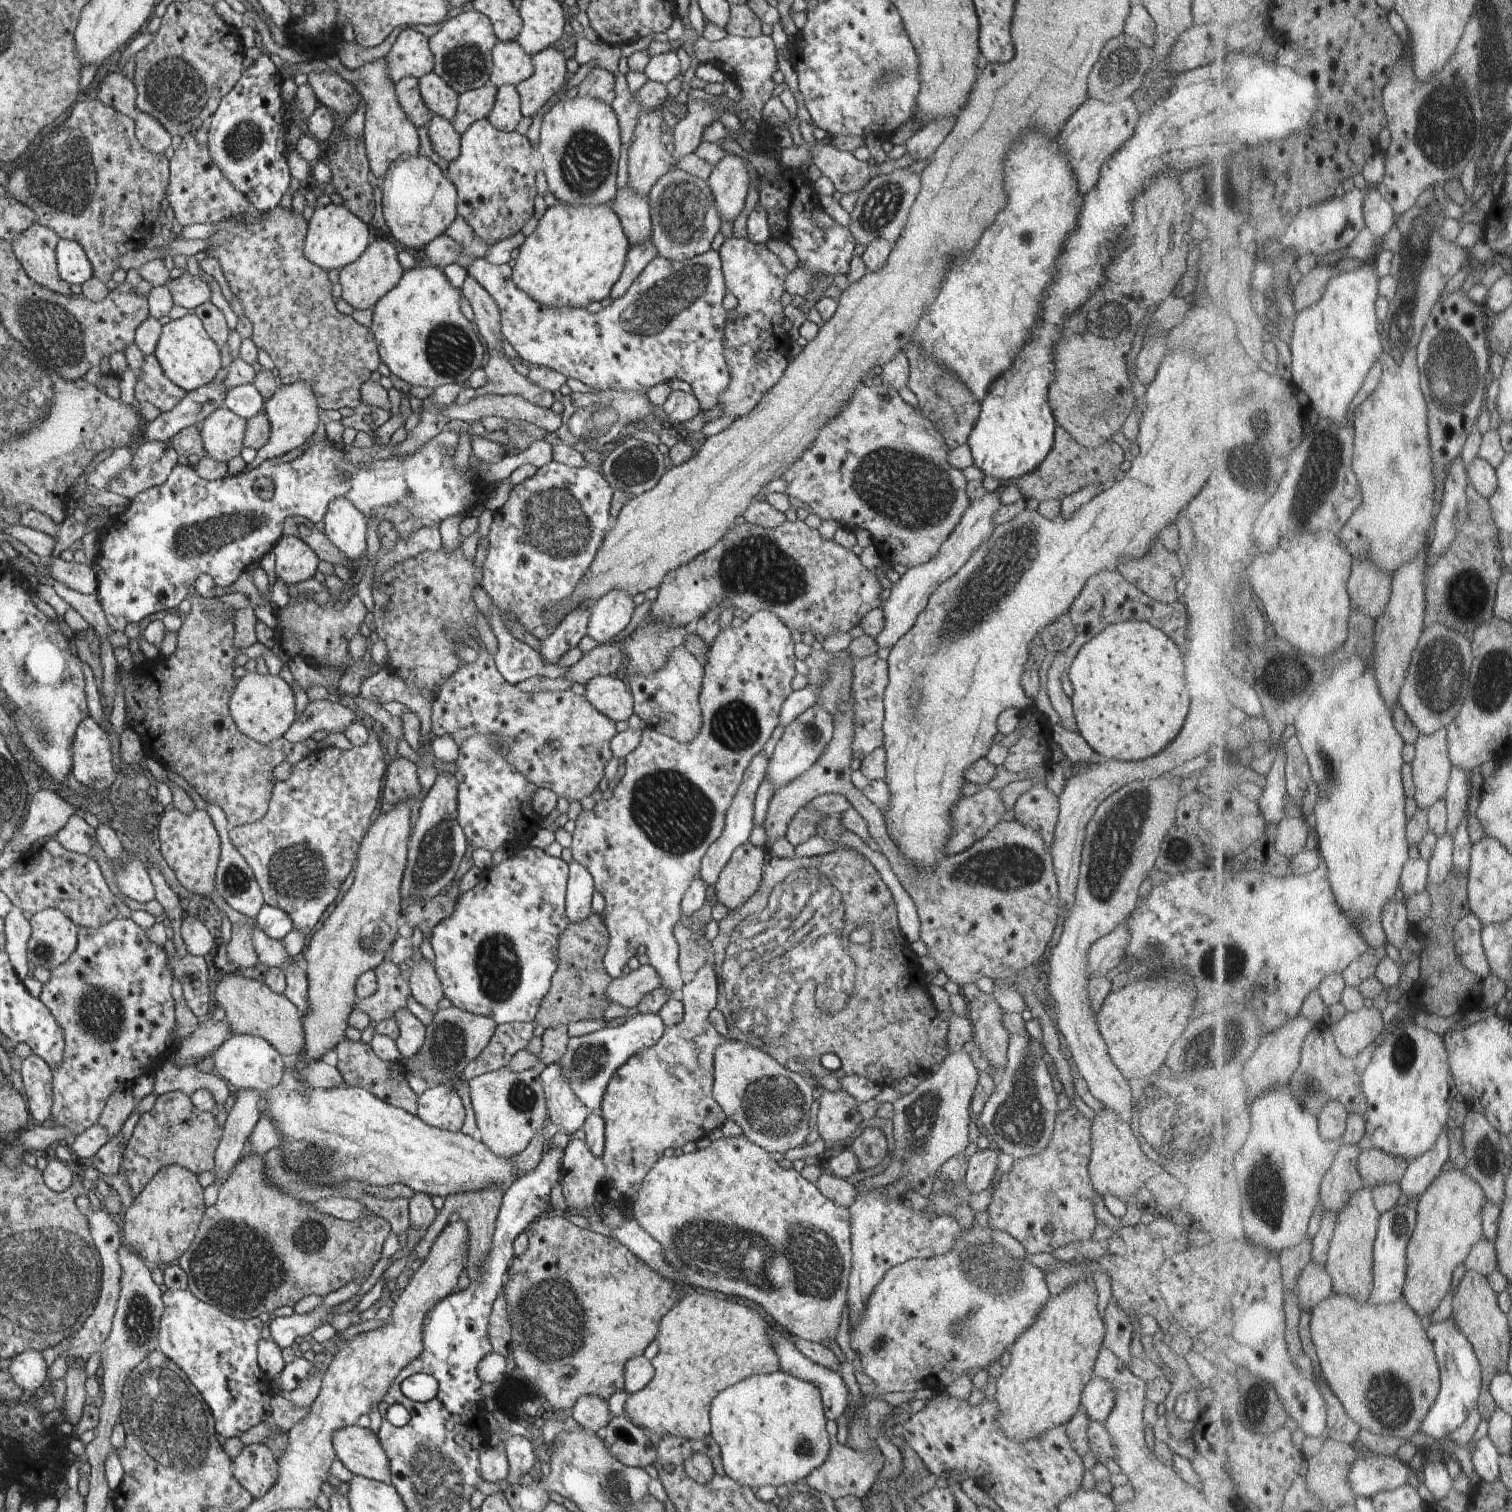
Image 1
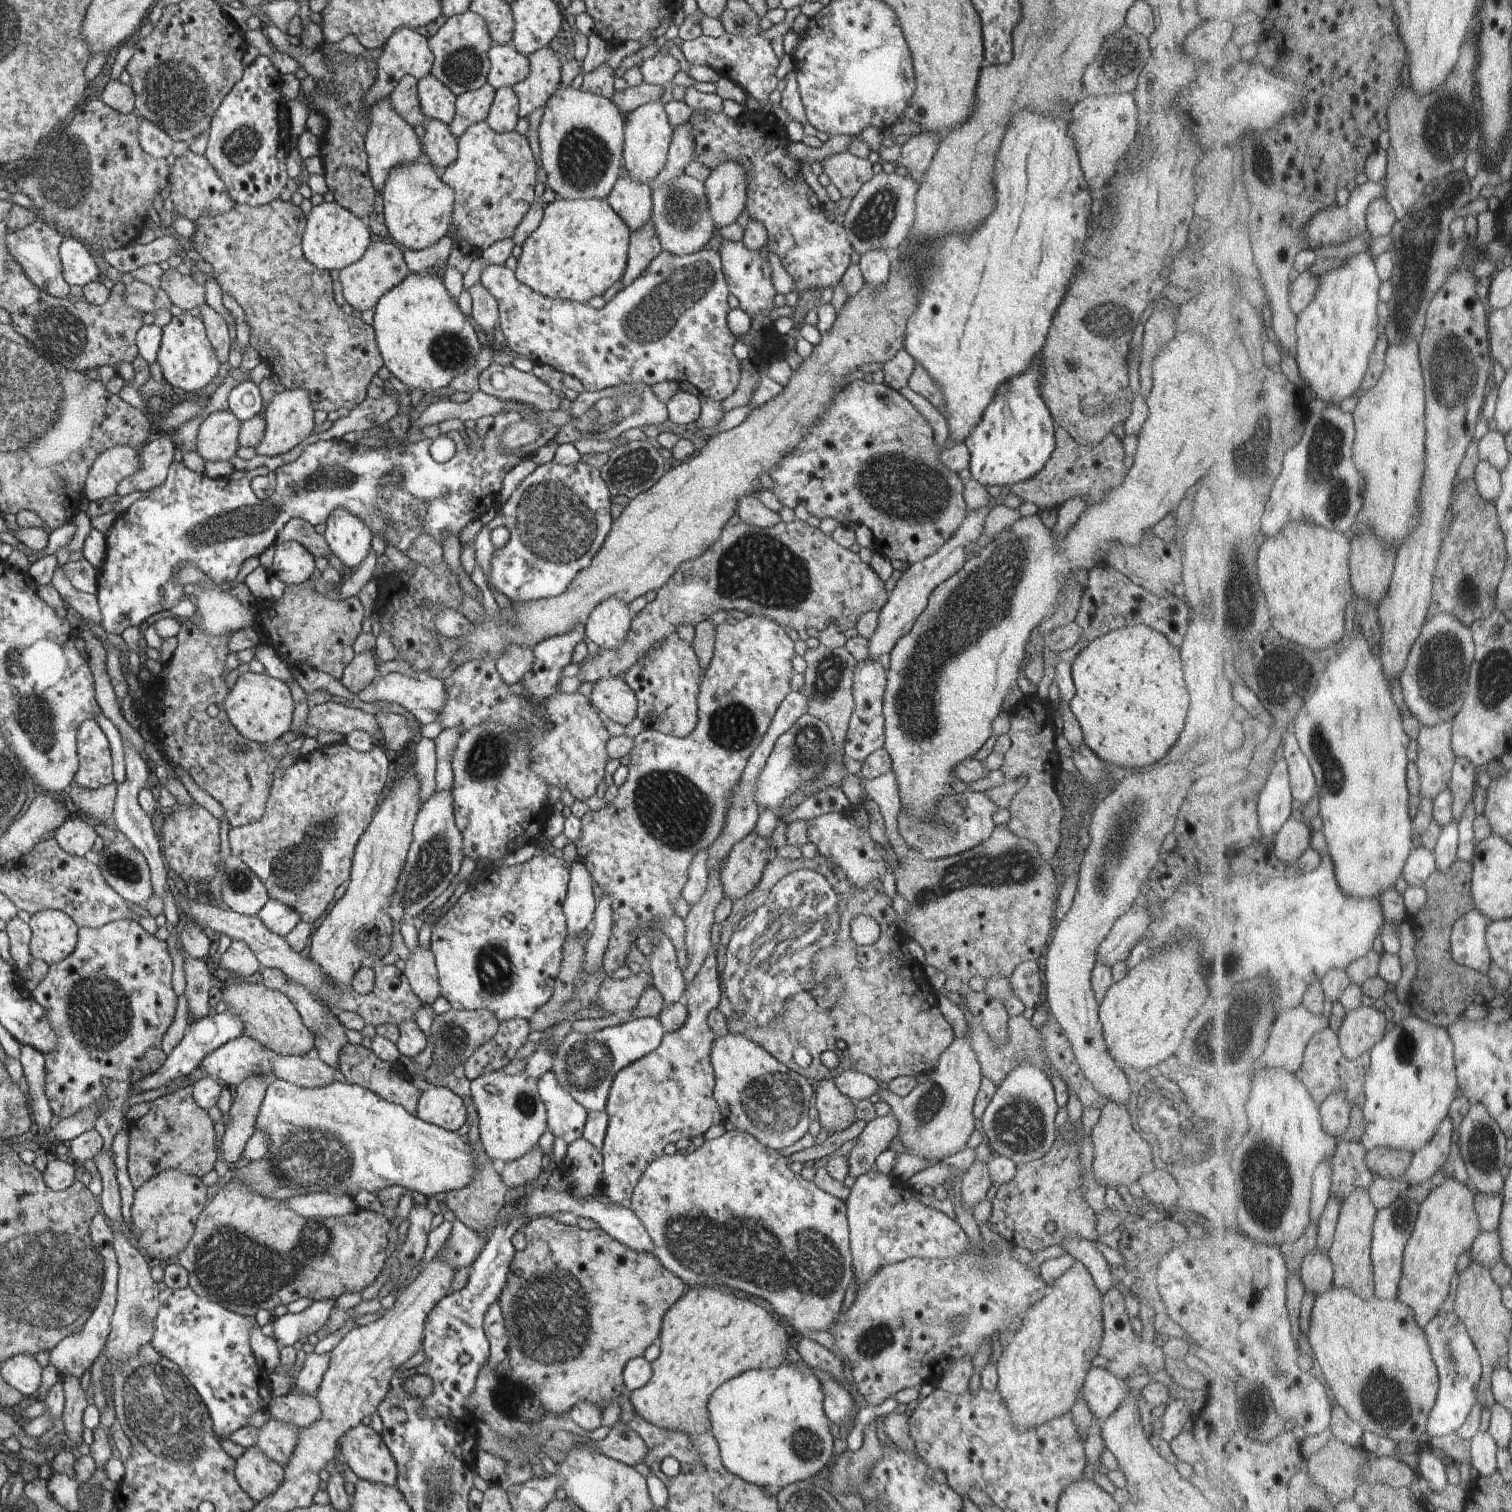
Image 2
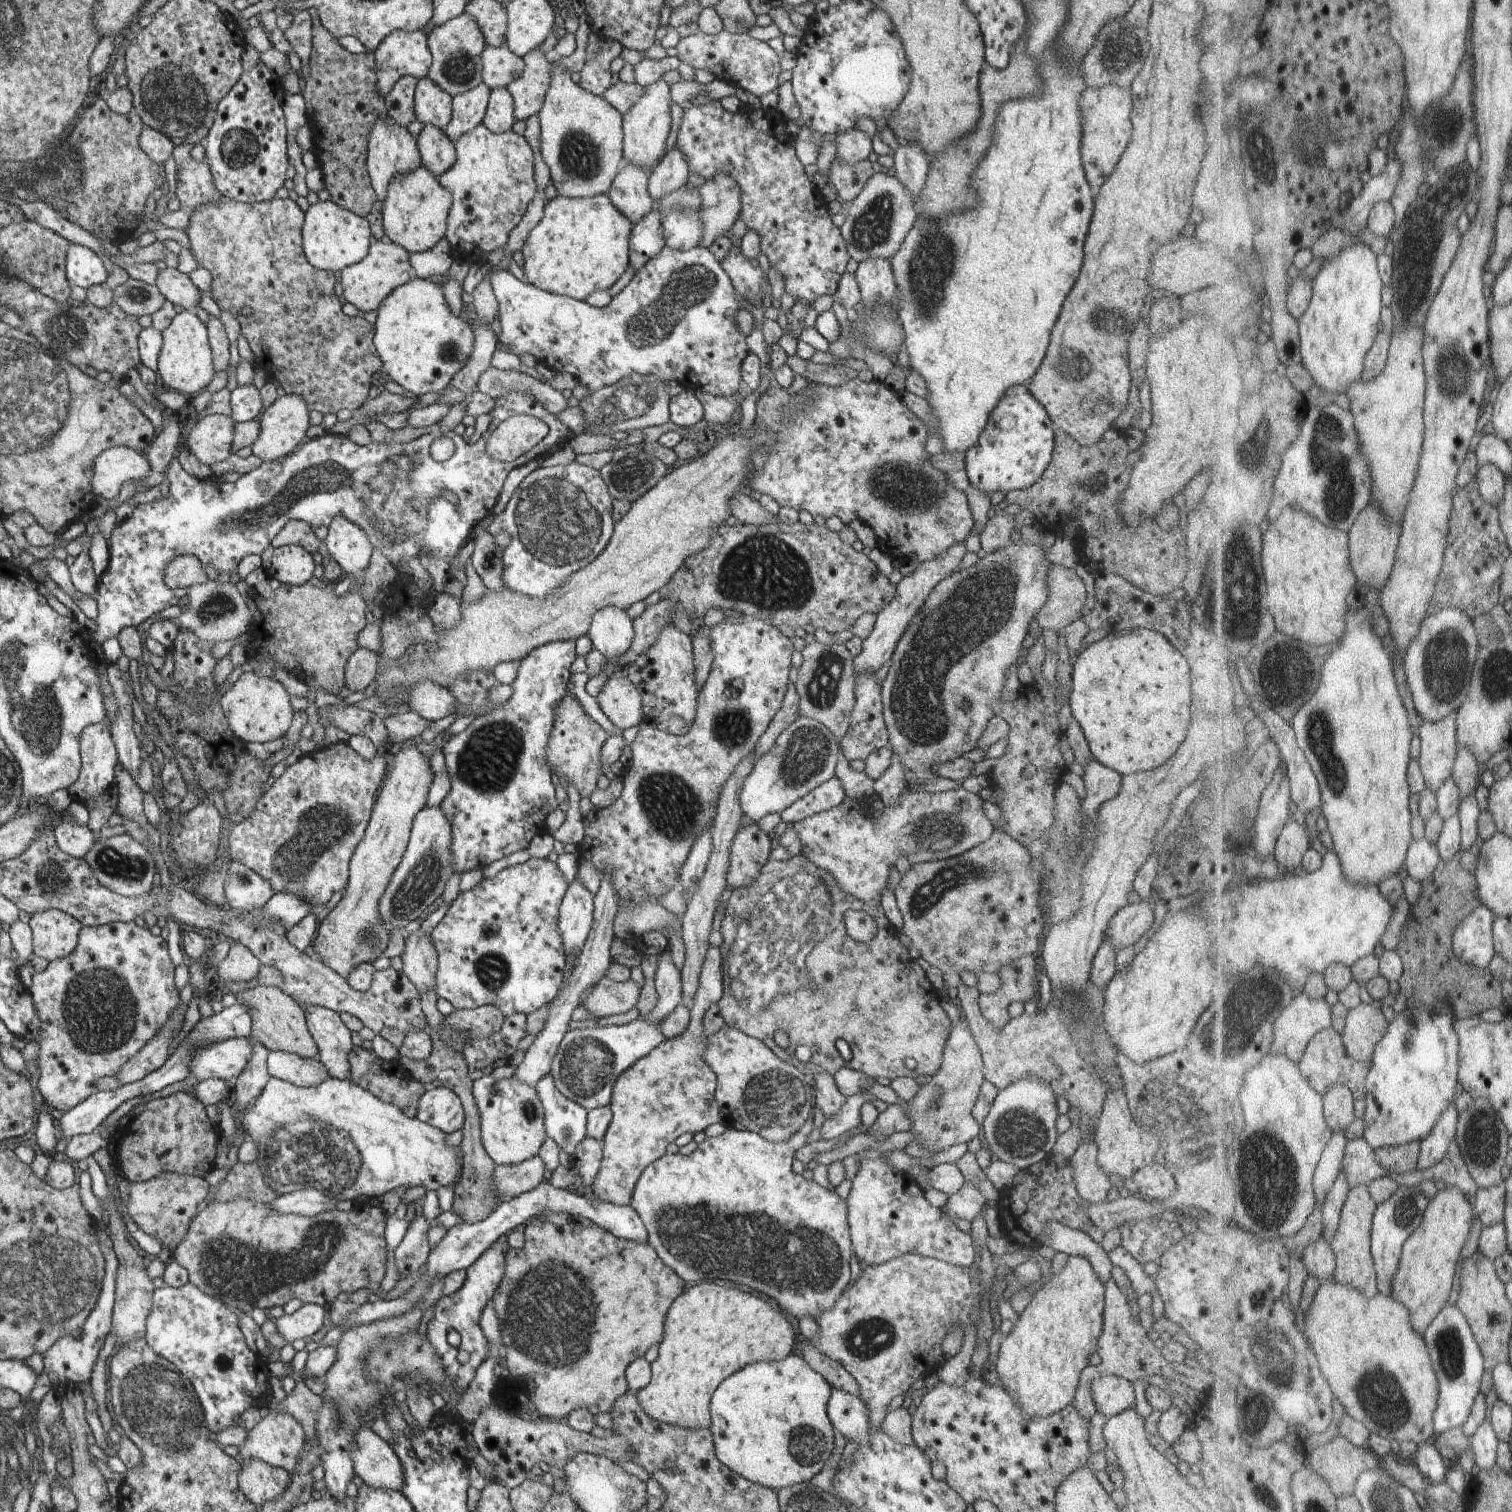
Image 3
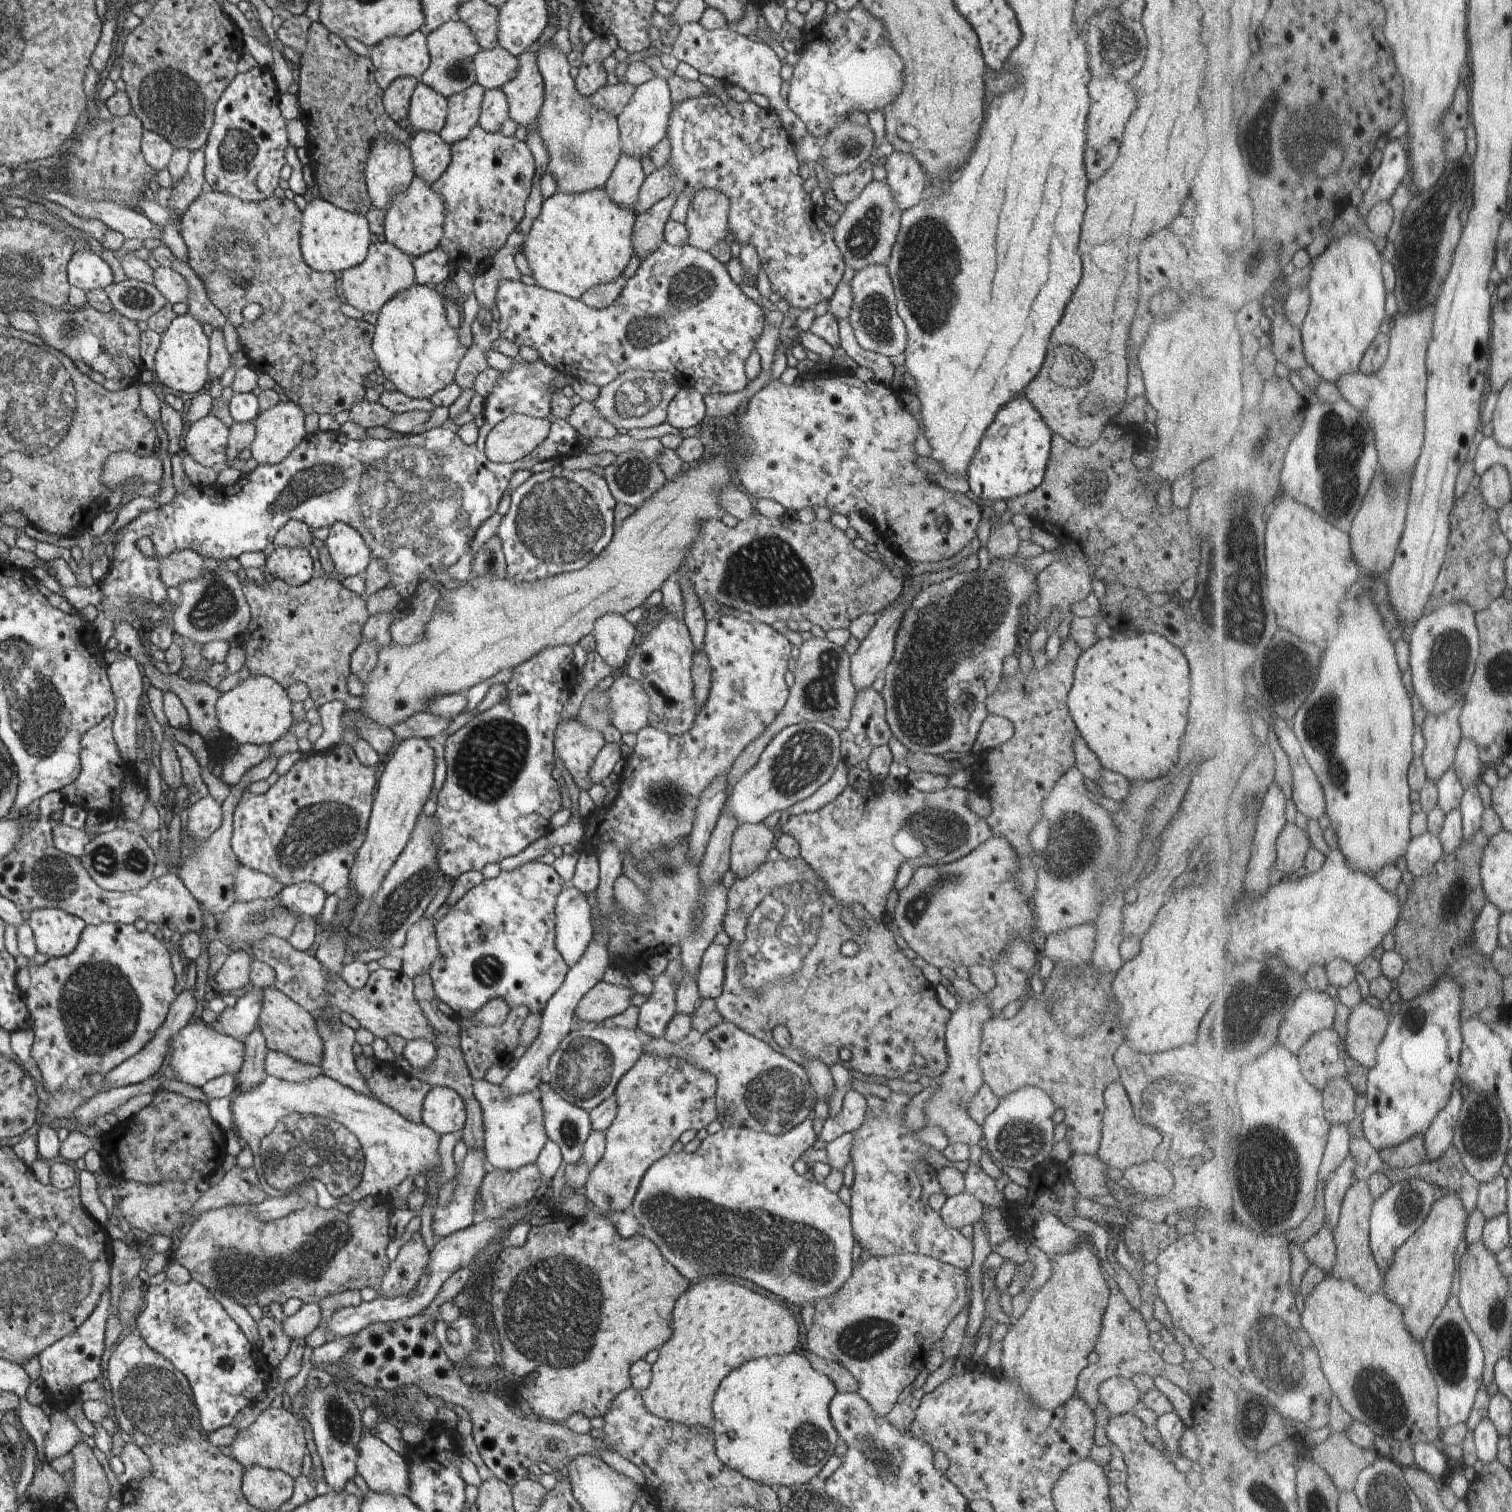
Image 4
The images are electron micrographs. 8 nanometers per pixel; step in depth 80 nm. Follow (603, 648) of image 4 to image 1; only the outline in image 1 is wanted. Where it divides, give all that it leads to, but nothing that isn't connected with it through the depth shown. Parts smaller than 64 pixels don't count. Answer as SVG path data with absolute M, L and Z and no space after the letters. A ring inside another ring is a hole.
M615 587L594 602L586 634L593 638L597 645L617 636L629 624L631 613L636 606L631 597L626 590Z

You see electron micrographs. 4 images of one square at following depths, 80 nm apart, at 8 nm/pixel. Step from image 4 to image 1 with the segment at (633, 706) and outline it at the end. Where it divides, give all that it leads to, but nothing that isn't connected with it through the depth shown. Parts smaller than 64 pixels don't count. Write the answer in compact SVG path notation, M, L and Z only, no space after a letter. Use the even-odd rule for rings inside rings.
M599 675L584 684L584 695L589 704L614 723L627 720L632 712L632 698L621 676Z

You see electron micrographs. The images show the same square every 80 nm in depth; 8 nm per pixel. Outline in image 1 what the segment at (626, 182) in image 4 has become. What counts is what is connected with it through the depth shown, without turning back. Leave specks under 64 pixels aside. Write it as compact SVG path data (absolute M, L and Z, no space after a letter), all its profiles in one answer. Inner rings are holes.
M624 186L616 190L614 198L611 210L620 220L630 246L647 241L651 234L647 196L633 193Z

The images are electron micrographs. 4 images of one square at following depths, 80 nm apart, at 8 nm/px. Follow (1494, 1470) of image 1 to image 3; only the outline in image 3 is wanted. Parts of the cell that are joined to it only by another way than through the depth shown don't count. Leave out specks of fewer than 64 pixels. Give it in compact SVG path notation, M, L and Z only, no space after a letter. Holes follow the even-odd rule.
M1485 1422L1472 1437L1474 1459L1481 1471L1486 1472L1498 1466L1498 1451L1501 1442L1492 1422Z

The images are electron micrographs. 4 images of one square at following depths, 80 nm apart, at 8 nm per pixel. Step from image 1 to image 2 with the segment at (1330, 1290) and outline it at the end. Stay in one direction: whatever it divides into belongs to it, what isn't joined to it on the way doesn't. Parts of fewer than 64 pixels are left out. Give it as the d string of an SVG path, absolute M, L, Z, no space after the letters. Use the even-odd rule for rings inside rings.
M1313 1250L1304 1261L1300 1271L1301 1280L1309 1292L1319 1297L1329 1288L1334 1287L1335 1266L1328 1254L1321 1254L1321 1250Z

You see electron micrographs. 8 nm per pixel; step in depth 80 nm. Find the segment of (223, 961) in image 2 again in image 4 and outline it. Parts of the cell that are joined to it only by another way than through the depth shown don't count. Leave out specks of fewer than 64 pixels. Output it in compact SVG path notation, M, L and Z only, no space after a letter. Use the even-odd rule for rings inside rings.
M248 949L231 951L211 983L216 992L227 994L245 986L249 981L249 964L253 957Z

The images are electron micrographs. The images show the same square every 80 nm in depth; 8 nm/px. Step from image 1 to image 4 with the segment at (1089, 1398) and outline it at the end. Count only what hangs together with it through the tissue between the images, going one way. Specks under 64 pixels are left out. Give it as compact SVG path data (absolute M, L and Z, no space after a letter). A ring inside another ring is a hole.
M1109 1377L1100 1382L1096 1393L1098 1402L1107 1407L1111 1415L1132 1411L1139 1405L1135 1386L1124 1377Z

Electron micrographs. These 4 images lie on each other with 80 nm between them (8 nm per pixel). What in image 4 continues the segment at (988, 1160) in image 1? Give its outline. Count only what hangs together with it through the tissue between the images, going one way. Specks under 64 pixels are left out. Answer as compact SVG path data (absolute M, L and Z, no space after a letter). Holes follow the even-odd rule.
M964 1191L949 1196L947 1199L938 1214L948 1227L960 1230L962 1227L973 1225L981 1219L984 1209L973 1194Z

